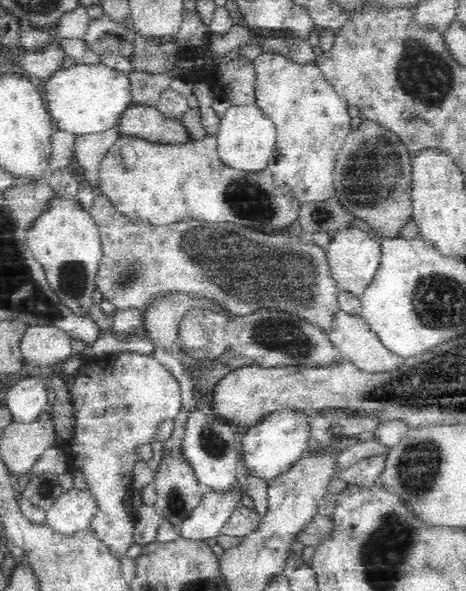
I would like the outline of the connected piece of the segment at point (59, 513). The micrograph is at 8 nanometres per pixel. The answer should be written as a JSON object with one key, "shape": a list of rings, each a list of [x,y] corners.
{"shape":[[[88,486],[72,487],[62,491],[47,511],[46,524],[62,533],[73,533],[91,526],[98,501]]]}

